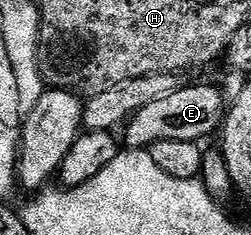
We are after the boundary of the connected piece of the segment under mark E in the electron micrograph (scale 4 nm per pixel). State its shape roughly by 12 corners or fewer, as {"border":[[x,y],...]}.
{"border":[[181,86],[136,112],[123,136],[133,150],[202,141],[220,129],[220,87]]}

